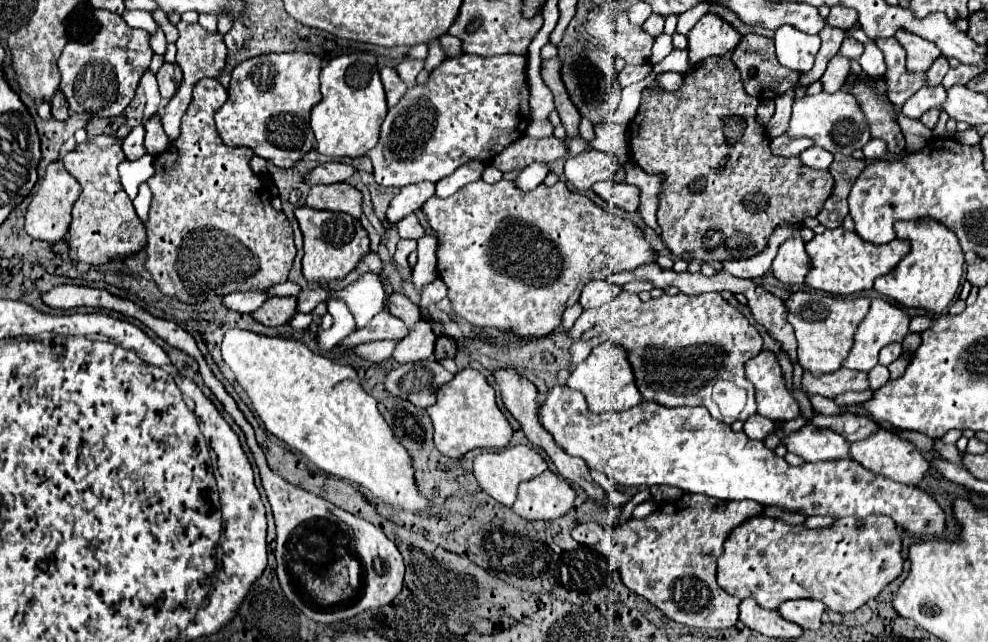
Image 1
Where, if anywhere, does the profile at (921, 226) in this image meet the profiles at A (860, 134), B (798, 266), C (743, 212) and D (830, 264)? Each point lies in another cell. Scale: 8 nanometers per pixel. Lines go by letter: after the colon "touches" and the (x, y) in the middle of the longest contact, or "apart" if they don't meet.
A: apart
B: apart
C: apart
D: touches (897, 262)

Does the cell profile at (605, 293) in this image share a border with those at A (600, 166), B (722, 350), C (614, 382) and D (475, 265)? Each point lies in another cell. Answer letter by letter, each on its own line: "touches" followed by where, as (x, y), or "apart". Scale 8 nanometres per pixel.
A: apart
B: touches (613, 298)
C: apart
D: touches (587, 283)

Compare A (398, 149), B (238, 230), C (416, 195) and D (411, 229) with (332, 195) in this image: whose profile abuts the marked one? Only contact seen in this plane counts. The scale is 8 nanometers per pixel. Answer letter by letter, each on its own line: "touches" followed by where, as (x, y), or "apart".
A: apart
B: apart
C: apart
D: apart

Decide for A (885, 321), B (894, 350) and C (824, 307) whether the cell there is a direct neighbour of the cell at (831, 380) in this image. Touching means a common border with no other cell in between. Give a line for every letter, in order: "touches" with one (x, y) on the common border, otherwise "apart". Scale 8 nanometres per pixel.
A: touches (855, 369)
B: apart
C: touches (823, 374)

